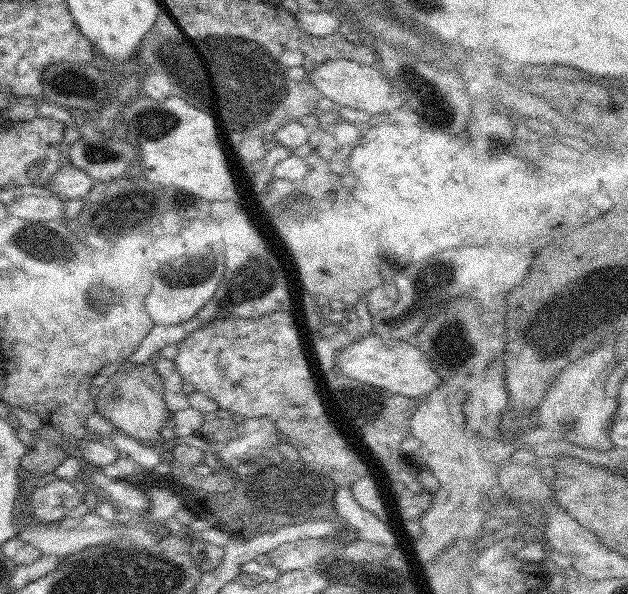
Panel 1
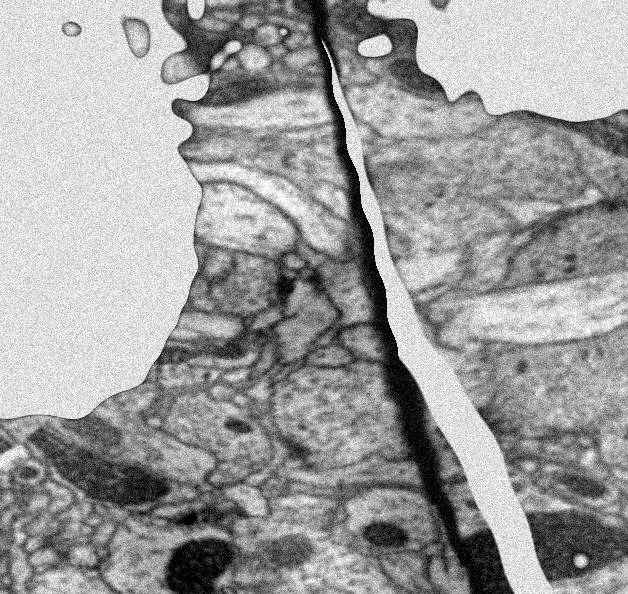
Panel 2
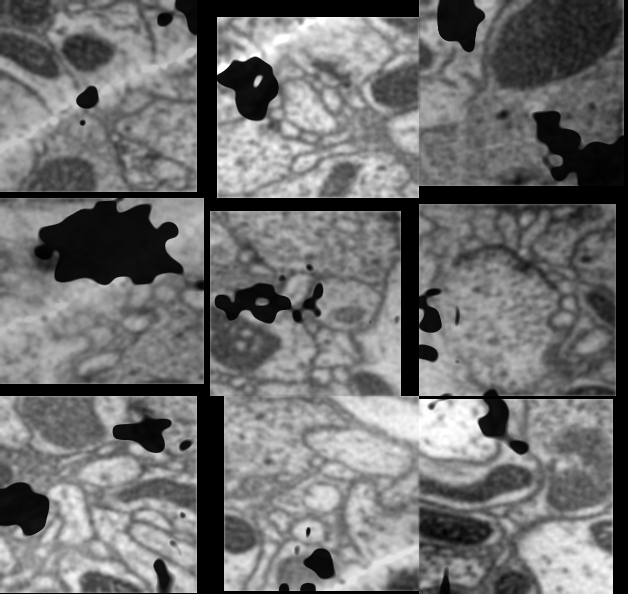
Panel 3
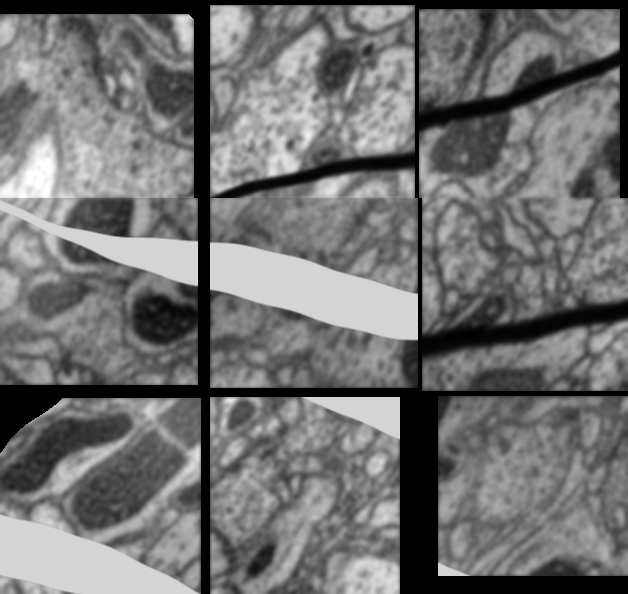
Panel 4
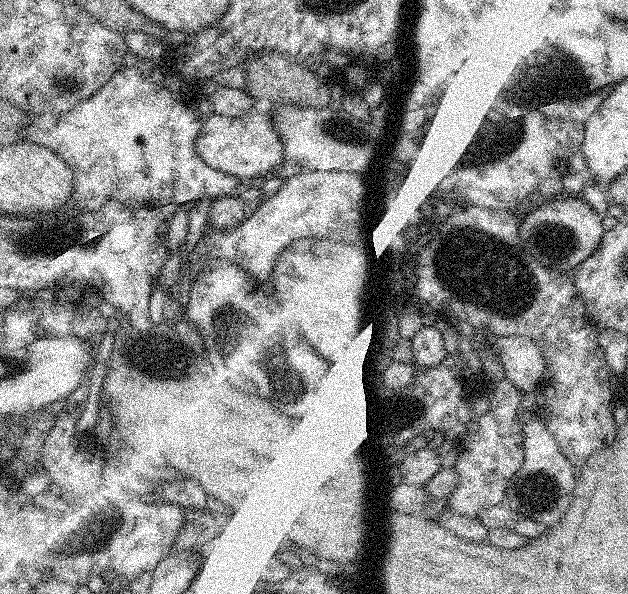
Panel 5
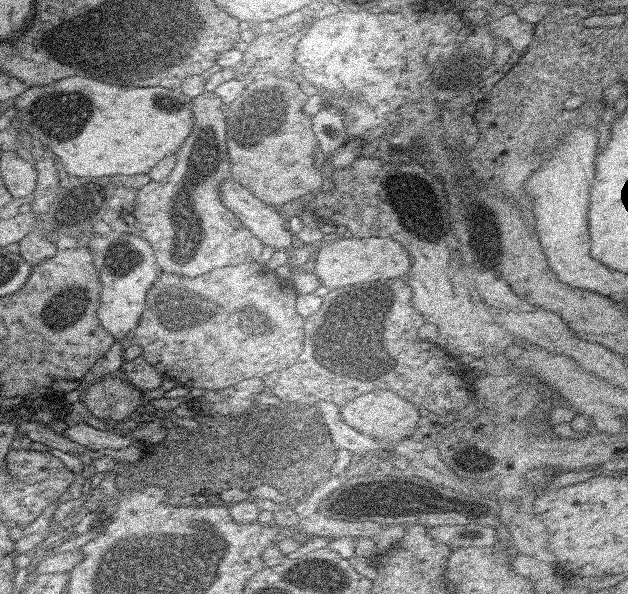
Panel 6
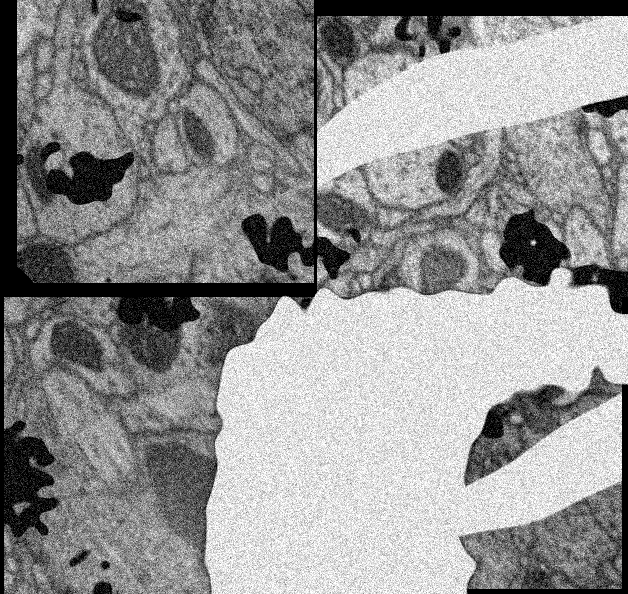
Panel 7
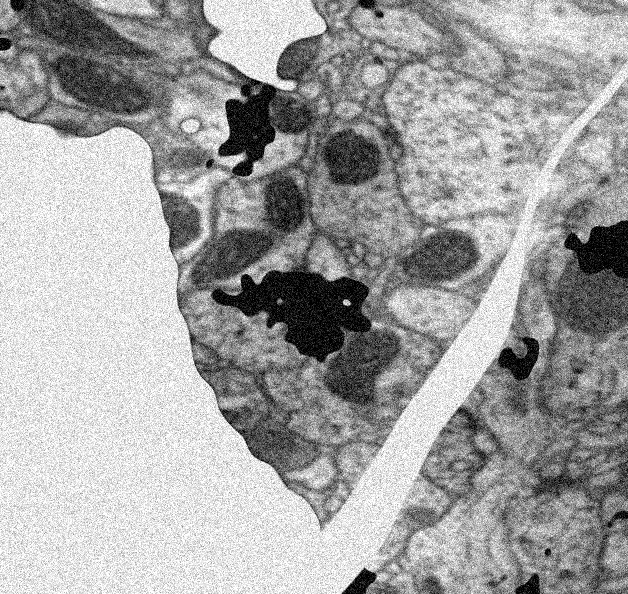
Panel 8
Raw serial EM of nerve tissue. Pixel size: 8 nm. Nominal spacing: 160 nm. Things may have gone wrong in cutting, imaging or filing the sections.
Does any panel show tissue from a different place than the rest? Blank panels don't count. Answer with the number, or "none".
5

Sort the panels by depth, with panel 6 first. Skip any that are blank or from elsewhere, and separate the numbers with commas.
6, 1, 8, 3, 7, 4, 2

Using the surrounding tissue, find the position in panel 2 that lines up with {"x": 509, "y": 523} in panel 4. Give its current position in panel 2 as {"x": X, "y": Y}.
{"x": 420, "y": 175}

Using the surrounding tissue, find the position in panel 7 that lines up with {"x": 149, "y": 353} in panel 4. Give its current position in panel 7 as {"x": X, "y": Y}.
{"x": 35, "y": 335}

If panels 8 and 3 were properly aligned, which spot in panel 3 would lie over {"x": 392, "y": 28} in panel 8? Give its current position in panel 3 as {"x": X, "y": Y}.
{"x": 340, "y": 442}

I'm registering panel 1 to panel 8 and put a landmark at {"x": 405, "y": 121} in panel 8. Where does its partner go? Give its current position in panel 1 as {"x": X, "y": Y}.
{"x": 370, "y": 189}

